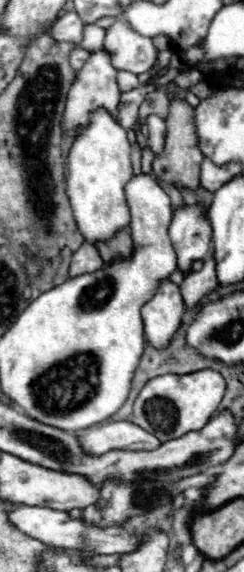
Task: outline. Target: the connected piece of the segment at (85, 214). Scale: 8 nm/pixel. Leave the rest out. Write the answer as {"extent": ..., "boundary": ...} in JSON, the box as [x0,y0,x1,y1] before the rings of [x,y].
{"extent":[66,108,132,242],"boundary":[[[102,108],[92,114],[92,122],[72,142],[66,158],[66,194],[72,206],[76,226],[86,242],[106,242],[120,230],[128,228],[130,214],[124,186],[132,180],[130,142],[126,130]]]}

